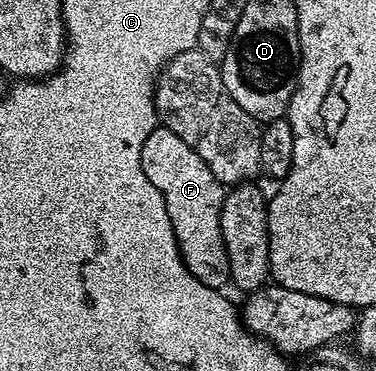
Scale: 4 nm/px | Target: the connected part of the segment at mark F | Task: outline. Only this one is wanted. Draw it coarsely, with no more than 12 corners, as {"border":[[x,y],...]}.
{"border":[[161,127],[141,166],[163,195],[185,266],[230,284],[221,234],[226,190]]}

